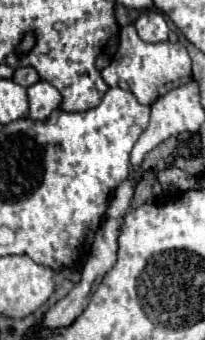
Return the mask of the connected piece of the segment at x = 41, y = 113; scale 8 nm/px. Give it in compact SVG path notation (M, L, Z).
M44 80L28 86L26 94L28 94L28 118L32 120L44 120L50 116L52 110L60 106L60 92Z

